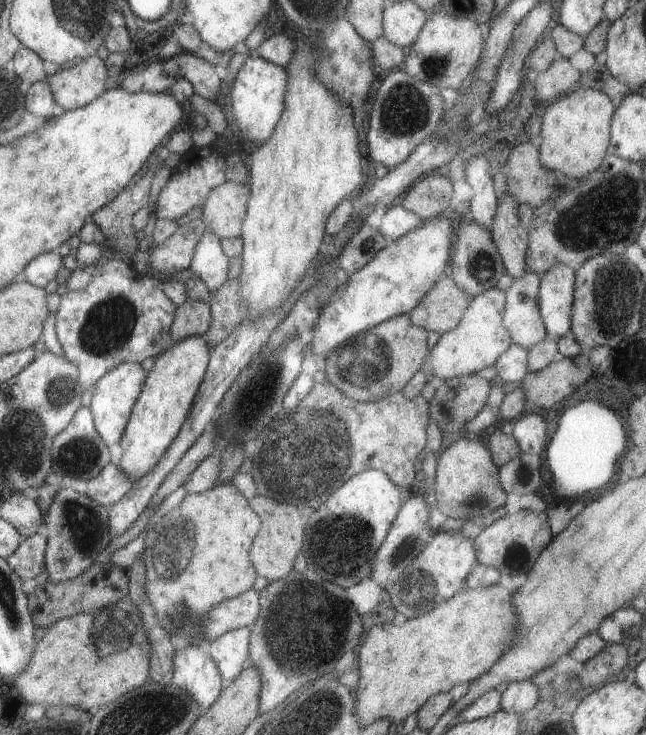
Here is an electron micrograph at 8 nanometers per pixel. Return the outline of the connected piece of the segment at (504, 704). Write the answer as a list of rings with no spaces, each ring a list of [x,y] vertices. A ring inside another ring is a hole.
[[[531,680],[514,682],[504,688],[506,690],[503,690],[500,706],[506,712],[523,714],[540,700],[540,691]]]

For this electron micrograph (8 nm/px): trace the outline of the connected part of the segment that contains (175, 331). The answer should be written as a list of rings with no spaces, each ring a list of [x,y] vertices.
[[[188,299],[177,306],[175,317],[169,328],[169,336],[175,345],[186,337],[201,337],[211,323],[209,303],[196,299]]]

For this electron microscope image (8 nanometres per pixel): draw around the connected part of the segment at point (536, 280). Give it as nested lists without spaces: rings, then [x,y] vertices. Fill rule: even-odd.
[[[527,272],[514,279],[505,292],[506,308],[503,324],[509,332],[511,341],[525,349],[544,340],[548,334],[539,313],[538,299],[541,276]]]

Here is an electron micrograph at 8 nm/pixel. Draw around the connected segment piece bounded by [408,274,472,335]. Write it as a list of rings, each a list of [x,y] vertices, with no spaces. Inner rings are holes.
[[[444,274],[408,315],[414,326],[443,335],[458,326],[471,300]]]

